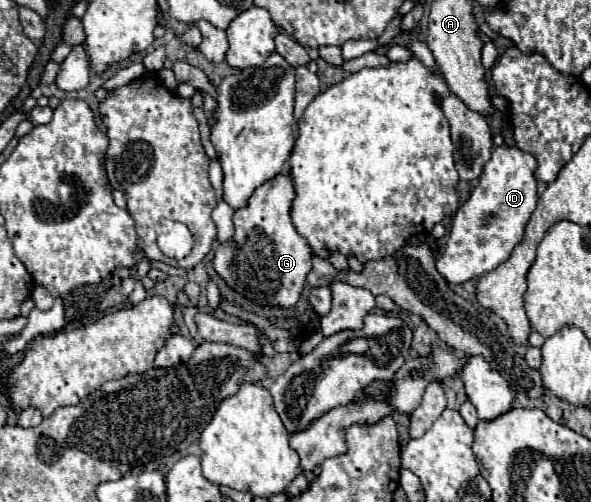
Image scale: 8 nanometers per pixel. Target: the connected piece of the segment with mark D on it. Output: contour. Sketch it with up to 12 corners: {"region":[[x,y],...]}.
{"region":[[494,147],[436,261],[448,283],[494,271],[536,209],[536,159]]}

